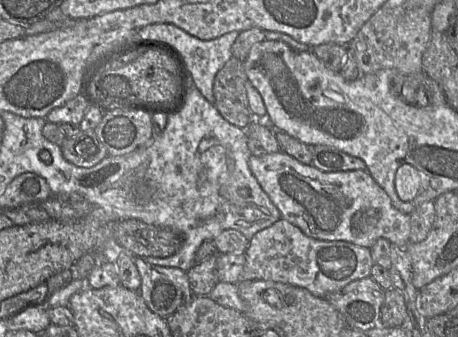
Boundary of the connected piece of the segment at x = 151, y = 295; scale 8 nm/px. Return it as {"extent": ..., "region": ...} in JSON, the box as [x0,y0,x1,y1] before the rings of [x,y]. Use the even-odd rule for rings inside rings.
{"extent":[134,257,192,319],"region":[[[134,257],[140,274],[139,294],[146,306],[165,319],[192,298],[187,274],[176,267],[152,265],[141,257]]]}

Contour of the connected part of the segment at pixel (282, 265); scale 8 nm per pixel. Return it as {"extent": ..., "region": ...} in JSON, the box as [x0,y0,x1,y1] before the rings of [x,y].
{"extent":[242,217,374,298],"region":[[[282,217],[258,231],[249,240],[244,254],[242,280],[281,282],[304,288],[320,298],[326,298],[352,281],[369,277],[374,265],[369,248],[346,241],[311,238]]]}

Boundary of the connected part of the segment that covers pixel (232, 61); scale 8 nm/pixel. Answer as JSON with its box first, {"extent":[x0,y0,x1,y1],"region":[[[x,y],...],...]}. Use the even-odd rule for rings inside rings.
{"extent":[213,57,256,129],"region":[[[231,57],[226,64],[218,71],[214,78],[213,94],[214,105],[219,113],[231,124],[245,129],[249,123],[256,120],[250,111],[246,83],[248,78],[243,68],[243,62]]]}

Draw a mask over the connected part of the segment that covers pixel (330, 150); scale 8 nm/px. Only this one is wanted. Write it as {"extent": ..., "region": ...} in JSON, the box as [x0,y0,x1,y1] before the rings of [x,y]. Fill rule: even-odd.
{"extent":[311,145,366,172],"region":[[[327,145],[313,147],[311,165],[324,172],[366,170],[366,164],[360,158]]]}

